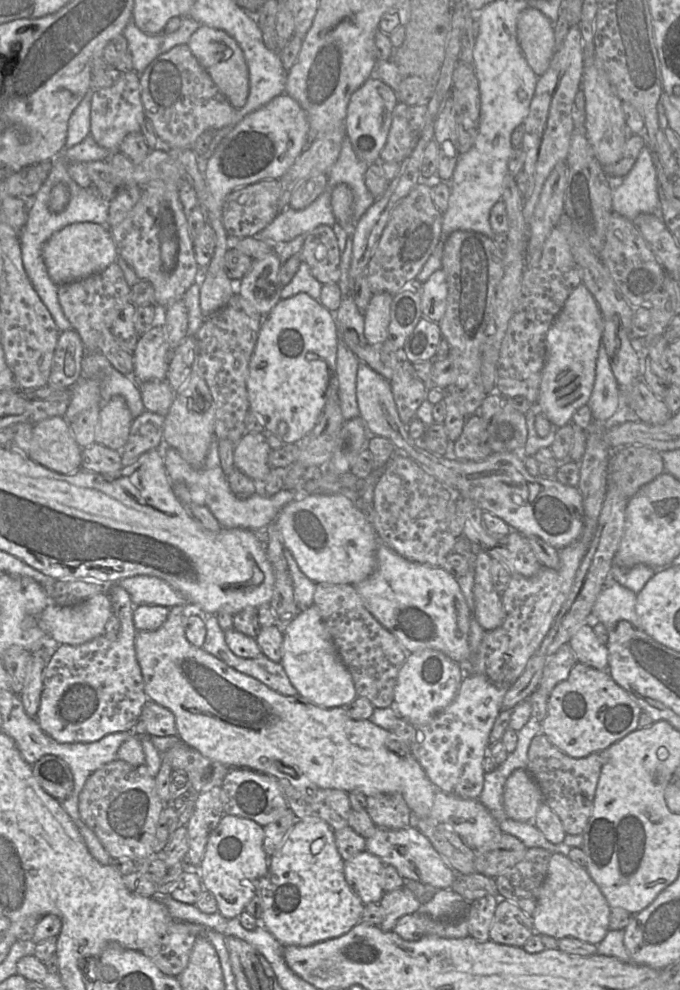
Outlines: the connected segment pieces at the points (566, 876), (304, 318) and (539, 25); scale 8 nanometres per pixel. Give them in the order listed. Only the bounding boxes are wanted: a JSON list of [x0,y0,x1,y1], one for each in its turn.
[[531,853,611,945],[249,293,337,444],[517,8,555,75]]

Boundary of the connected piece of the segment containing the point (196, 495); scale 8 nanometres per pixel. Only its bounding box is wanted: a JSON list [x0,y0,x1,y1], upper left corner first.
[165,437,300,532]

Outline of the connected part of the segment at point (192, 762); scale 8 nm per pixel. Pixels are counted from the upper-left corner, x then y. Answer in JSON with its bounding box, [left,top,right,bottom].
[161,740,236,793]

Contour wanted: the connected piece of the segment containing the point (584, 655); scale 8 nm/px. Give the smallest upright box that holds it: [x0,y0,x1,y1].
[568,624,607,670]

